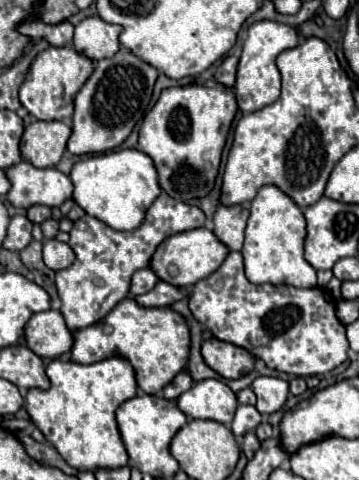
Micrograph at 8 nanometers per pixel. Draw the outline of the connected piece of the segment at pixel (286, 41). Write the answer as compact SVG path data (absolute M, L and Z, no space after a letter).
M257 21L247 29L247 39L243 45L243 53L237 67L237 83L235 83L235 95L239 109L243 113L257 111L265 105L271 105L279 99L281 93L281 75L275 65L275 59L281 51L297 45L297 33L293 27L277 23L277 21Z

